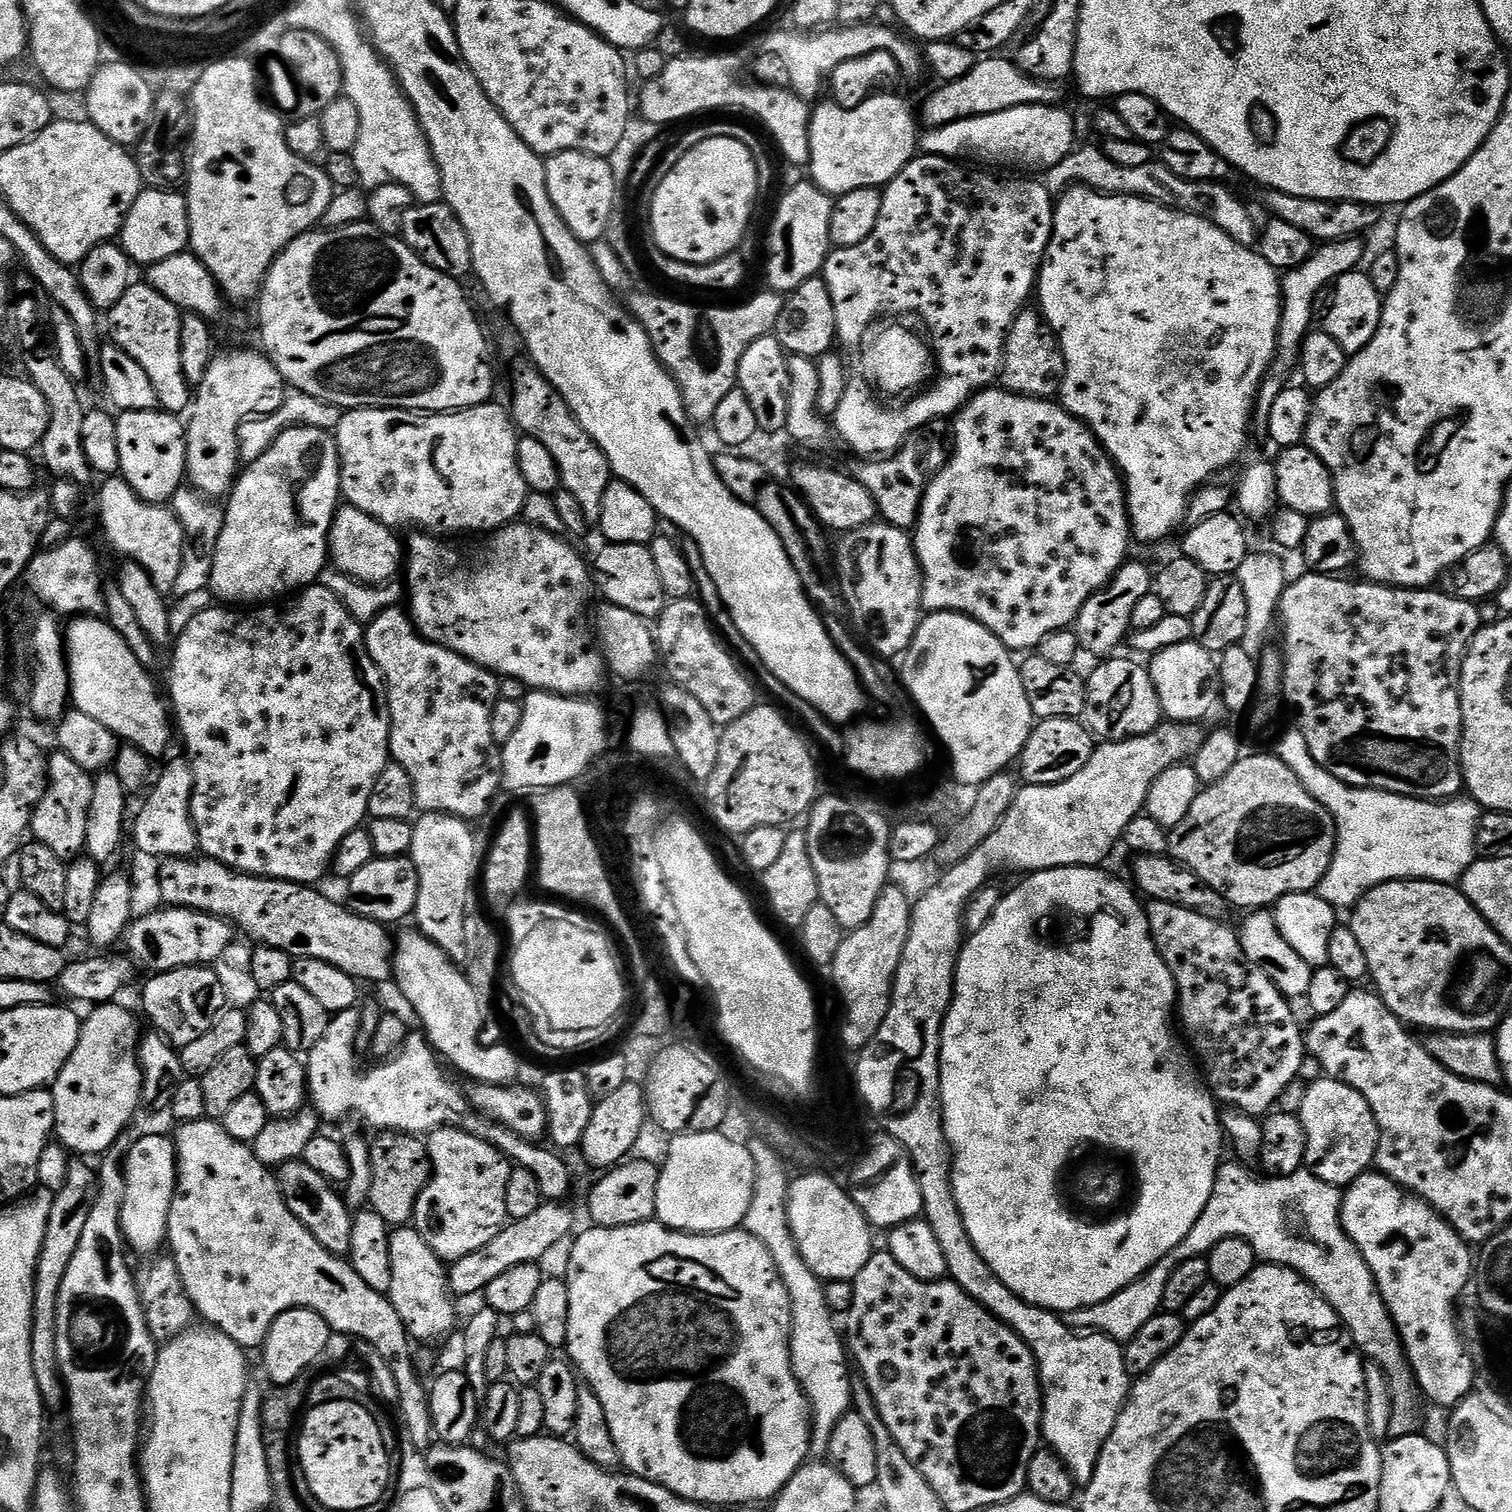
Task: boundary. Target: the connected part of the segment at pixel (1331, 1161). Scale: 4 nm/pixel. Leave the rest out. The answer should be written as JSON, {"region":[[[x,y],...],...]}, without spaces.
{"region":[[[1316,1078],[1307,1085],[1298,1115],[1306,1130],[1304,1168],[1322,1182],[1347,1186],[1373,1167],[1380,1127],[1362,1094],[1341,1080]]]}

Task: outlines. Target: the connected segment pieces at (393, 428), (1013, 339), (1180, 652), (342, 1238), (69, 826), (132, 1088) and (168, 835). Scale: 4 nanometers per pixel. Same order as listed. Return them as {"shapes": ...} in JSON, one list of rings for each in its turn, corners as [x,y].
{"shapes":[[[[489,402],[487,404],[479,404],[473,408],[461,408],[454,412],[446,412],[443,414],[421,414],[415,410],[405,410],[402,408],[353,408],[351,410],[345,411],[341,420],[338,422],[334,435],[336,438],[336,449],[340,455],[340,495],[351,507],[362,510],[366,514],[370,514],[376,520],[381,520],[383,524],[387,524],[389,528],[393,530],[401,530],[400,528],[408,528],[413,524],[413,529],[423,530],[428,534],[444,534],[440,532],[485,532],[495,530],[497,528],[504,527],[505,524],[511,524],[521,515],[524,503],[530,491],[528,484],[522,478],[522,470],[518,470],[518,454],[516,453],[516,441],[518,439],[518,429],[510,415],[509,409],[504,408],[497,402]]],[[[1021,310],[1016,315],[1004,338],[1004,359],[998,380],[1007,391],[1015,392],[1018,396],[1052,398],[1059,393],[1060,381],[1064,378],[1064,357],[1054,347],[1043,315],[1036,310],[1028,311]]],[[[1195,642],[1163,648],[1147,665],[1154,690],[1160,699],[1160,711],[1169,721],[1182,724],[1203,721],[1203,716],[1220,700],[1220,669],[1213,653]]],[[[293,1162],[291,1164],[281,1164],[278,1169],[278,1179],[280,1190],[284,1193],[286,1206],[336,1256],[347,1257],[350,1250],[350,1230],[352,1229],[353,1213],[342,1199],[341,1193],[333,1185],[329,1184],[322,1174],[316,1170],[310,1170],[303,1162]]],[[[57,750],[48,756],[48,789],[36,804],[36,809],[32,811],[32,822],[30,832],[35,843],[50,846],[50,850],[54,850],[54,854],[58,854],[58,858],[62,858],[66,862],[72,862],[85,851],[84,843],[86,842],[86,818],[90,814],[90,798],[94,798],[94,780],[89,773],[82,770],[82,766],[78,766],[78,762],[74,762],[74,758],[70,758],[70,754],[63,750]]],[[[120,1002],[101,1004],[93,1007],[87,1017],[83,1017],[80,1026],[78,1046],[74,1046],[74,1054],[62,1066],[62,1070],[50,1091],[54,1098],[54,1114],[56,1126],[54,1129],[55,1139],[61,1140],[70,1151],[76,1152],[77,1157],[99,1157],[107,1152],[108,1148],[118,1139],[125,1135],[128,1123],[132,1115],[140,1108],[140,1095],[142,1094],[142,1070],[140,1069],[140,1042],[142,1039],[142,1027],[136,1021],[136,1016],[128,1008],[123,1008]]],[[[184,758],[172,760],[159,776],[160,773],[155,777],[150,791],[143,797],[144,805],[136,821],[133,824],[131,821],[130,840],[133,840],[135,850],[159,858],[195,857],[198,845],[196,827],[192,821],[192,766]]]]}

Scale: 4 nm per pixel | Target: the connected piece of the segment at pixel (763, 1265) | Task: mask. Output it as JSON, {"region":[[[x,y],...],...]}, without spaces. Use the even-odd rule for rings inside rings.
{"region":[[[659,1222],[617,1228],[588,1226],[578,1236],[573,1239],[566,1279],[570,1294],[566,1356],[583,1383],[598,1394],[598,1402],[602,1402],[602,1410],[606,1410],[610,1438],[614,1438],[614,1446],[618,1446],[620,1464],[628,1467],[625,1469],[631,1475],[652,1480],[699,1504],[756,1504],[759,1500],[771,1501],[779,1496],[786,1482],[790,1482],[800,1465],[809,1459],[812,1422],[808,1397],[792,1373],[790,1294],[778,1274],[770,1250],[758,1238],[743,1230],[698,1234],[672,1231]]]}

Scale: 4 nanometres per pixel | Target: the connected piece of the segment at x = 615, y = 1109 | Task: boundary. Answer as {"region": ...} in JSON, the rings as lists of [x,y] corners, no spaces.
{"region":[[[633,1082],[619,1086],[614,1094],[609,1094],[595,1101],[590,1114],[590,1126],[586,1126],[586,1134],[582,1134],[578,1145],[584,1151],[584,1160],[592,1168],[611,1170],[617,1164],[633,1155],[632,1147],[640,1140],[644,1132],[644,1120],[649,1119],[646,1092]]]}

